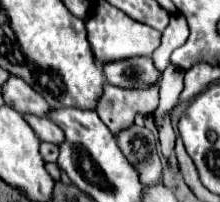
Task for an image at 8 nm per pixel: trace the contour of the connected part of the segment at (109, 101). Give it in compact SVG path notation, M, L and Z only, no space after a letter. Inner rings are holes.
M105 84L105 92L99 100L97 114L105 122L105 126L113 132L113 136L117 136L119 132L123 132L133 124L137 114L145 116L147 112L149 116L151 112L155 112L157 104L159 104L159 84L155 84L153 88L145 88L143 94L133 94L125 88L113 88L111 84Z

